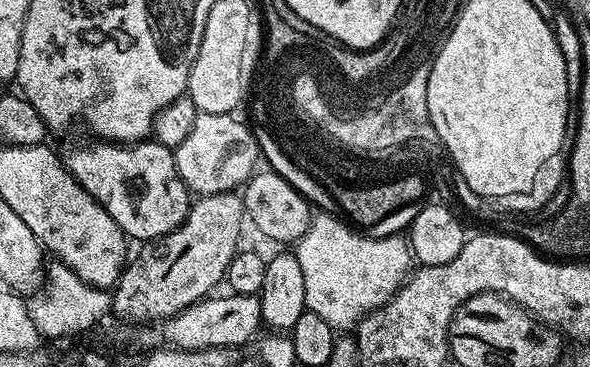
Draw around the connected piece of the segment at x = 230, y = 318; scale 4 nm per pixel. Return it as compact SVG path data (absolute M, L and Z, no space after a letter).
M231 292L225 295L225 298L216 298L217 296L201 298L199 302L187 306L182 312L167 319L168 338L172 341L169 343L178 350L205 350L219 346L239 348L246 345L252 337L255 339L261 333L264 321L259 297L255 294Z

